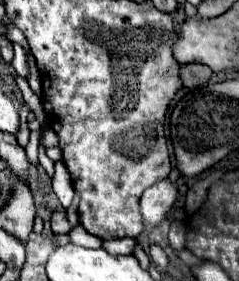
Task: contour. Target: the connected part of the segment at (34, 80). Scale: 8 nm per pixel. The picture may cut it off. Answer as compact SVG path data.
M28 57L28 65L30 65L30 87L36 91L36 93L40 93L42 91L42 79L40 79L40 71L38 71L38 67L36 67L36 63L34 63L34 59L32 57Z

